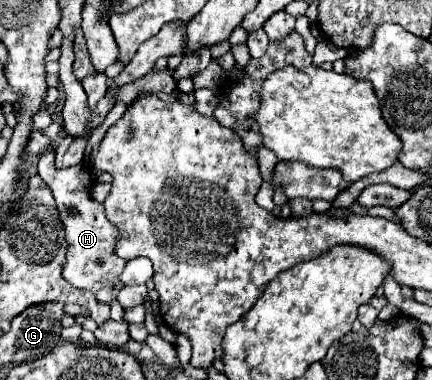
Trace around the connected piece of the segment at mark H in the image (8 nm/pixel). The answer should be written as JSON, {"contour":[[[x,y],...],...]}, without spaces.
{"contour":[[[43,152],[37,164],[37,172],[43,178],[43,182],[51,188],[57,210],[61,216],[61,222],[65,226],[65,240],[67,240],[67,264],[63,270],[63,276],[77,288],[89,290],[95,294],[97,300],[103,304],[109,304],[117,298],[119,288],[123,284],[119,282],[119,274],[123,272],[125,262],[115,258],[115,228],[111,230],[111,222],[103,216],[103,204],[93,200],[91,188],[91,166],[83,160],[69,168],[55,168],[55,152]]]}

